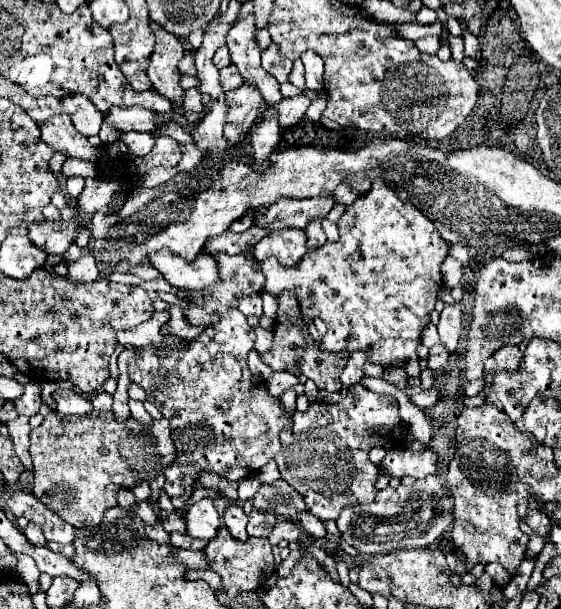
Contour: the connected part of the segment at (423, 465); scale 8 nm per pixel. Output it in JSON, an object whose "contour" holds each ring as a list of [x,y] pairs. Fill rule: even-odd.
{"contour":[[[397,447],[387,451],[383,459],[383,473],[389,477],[415,477],[425,479],[437,473],[437,455],[431,449],[411,451],[409,447]]]}

